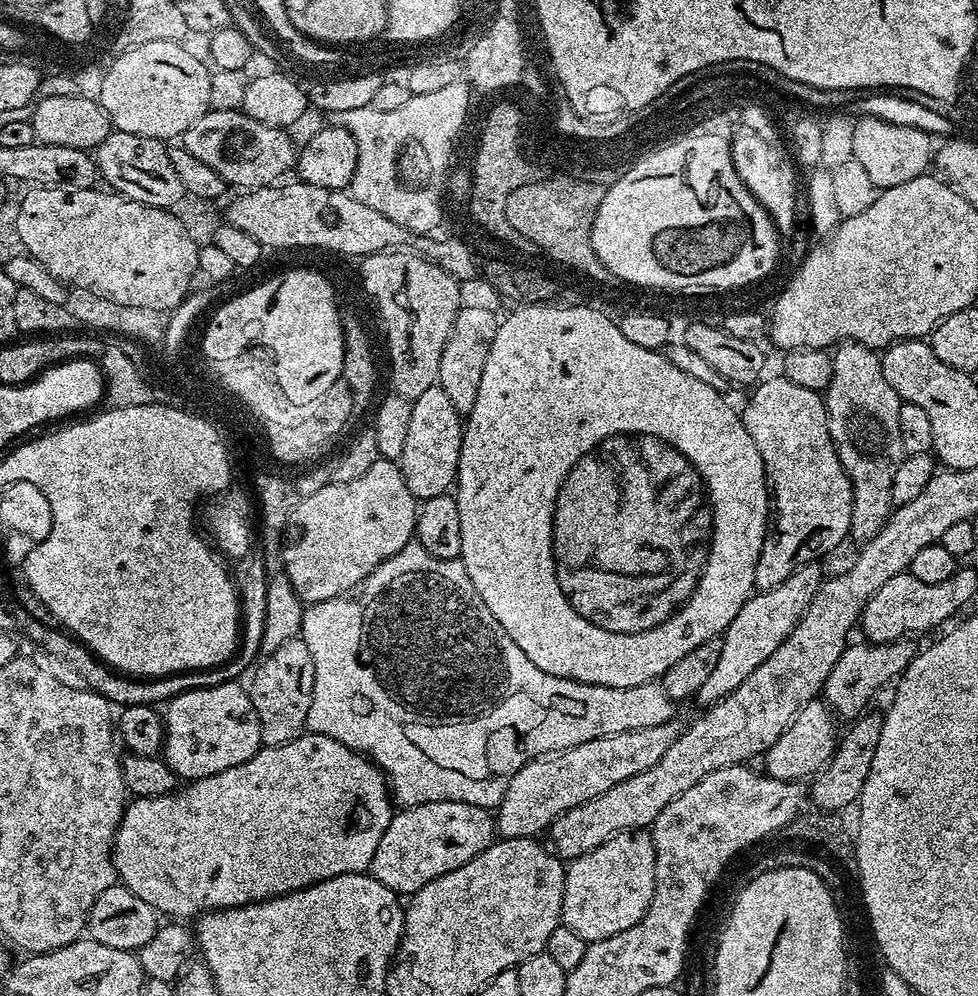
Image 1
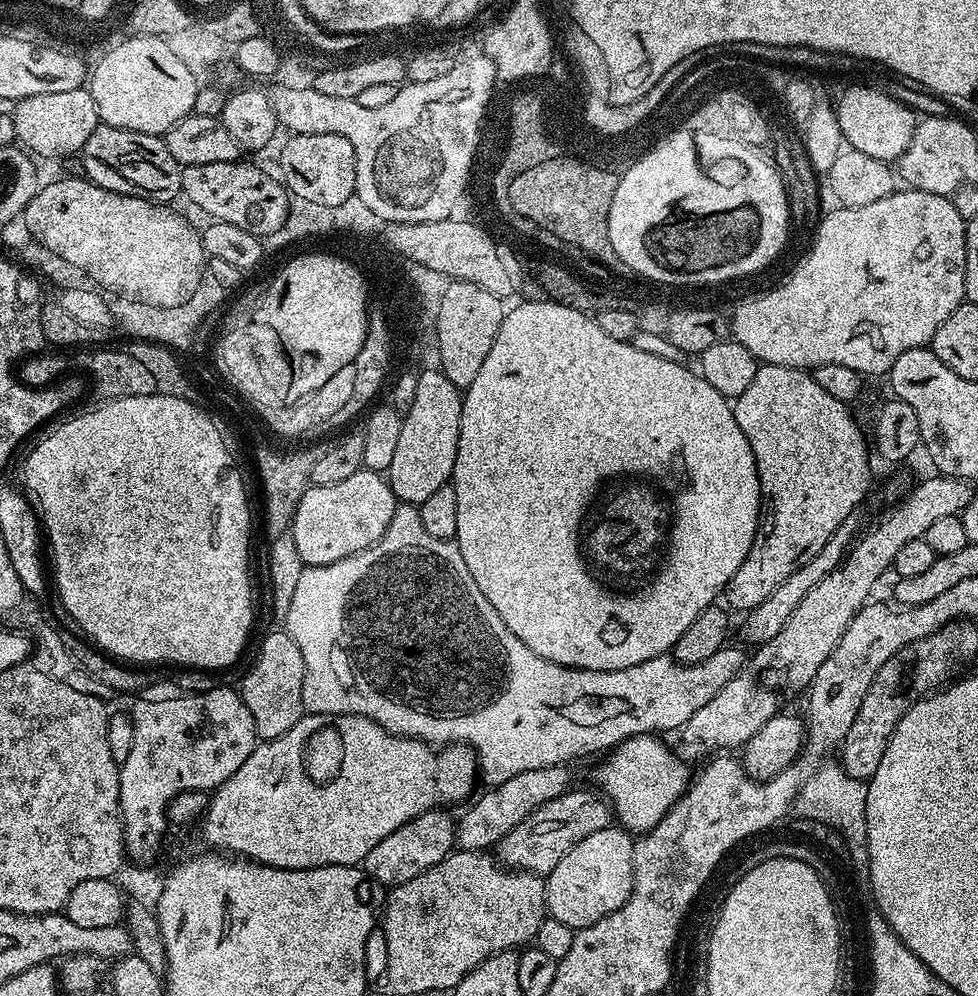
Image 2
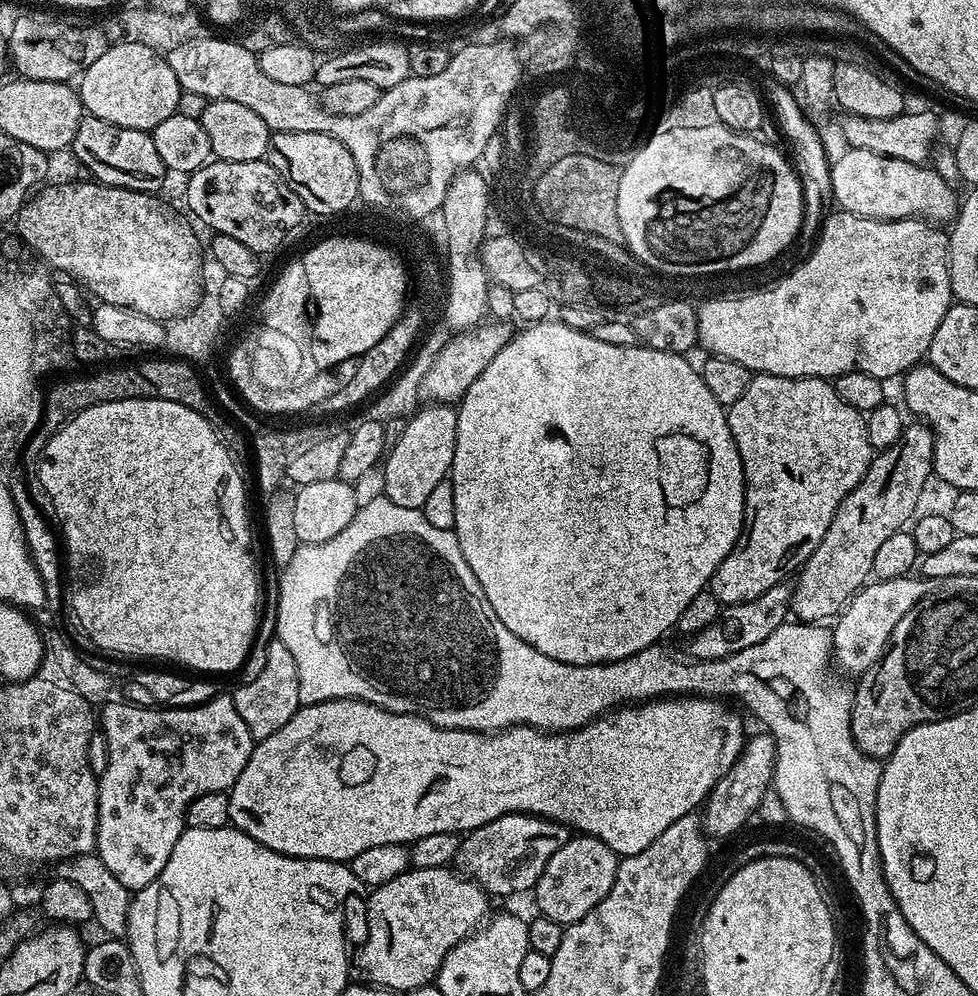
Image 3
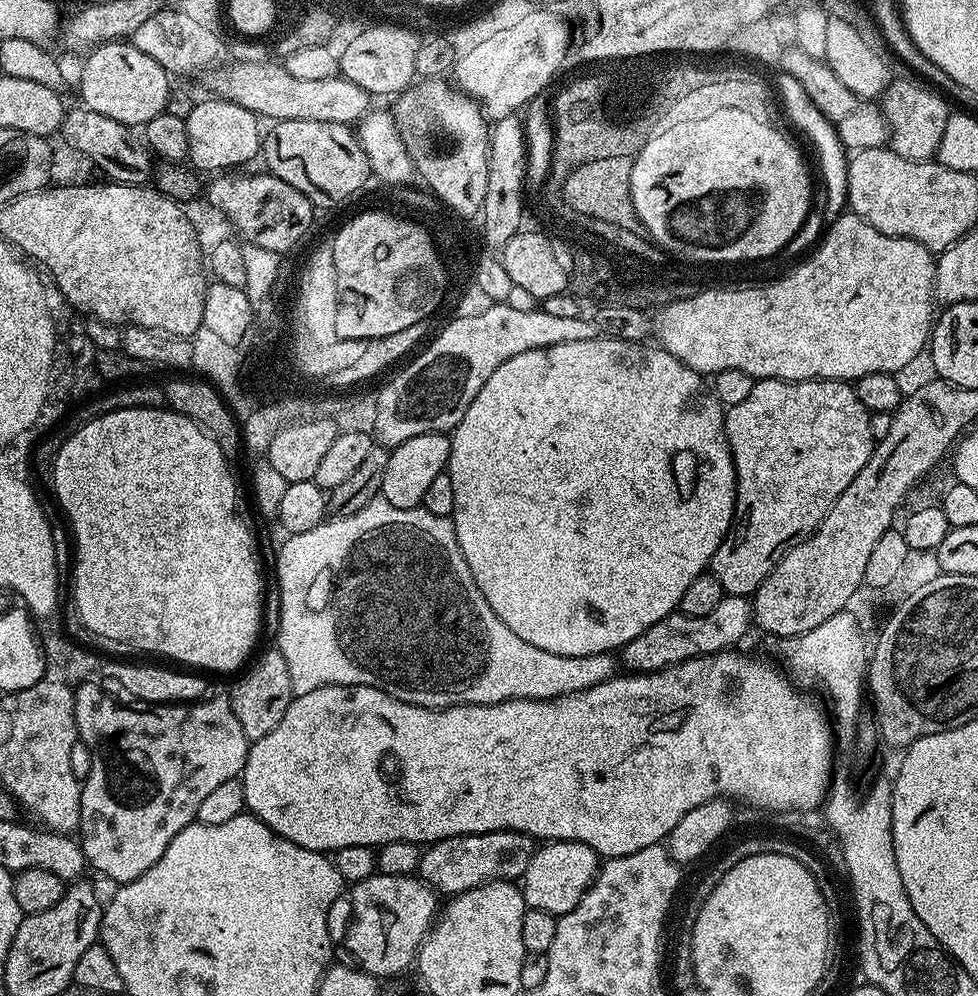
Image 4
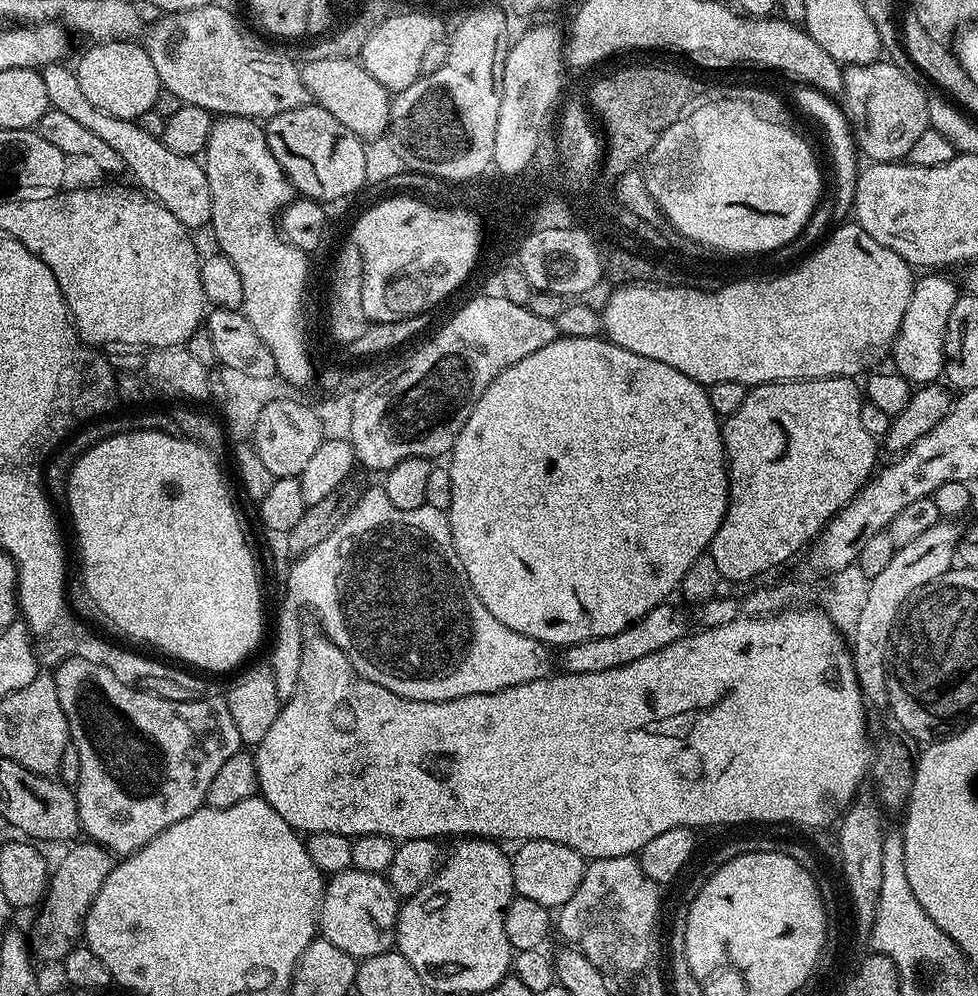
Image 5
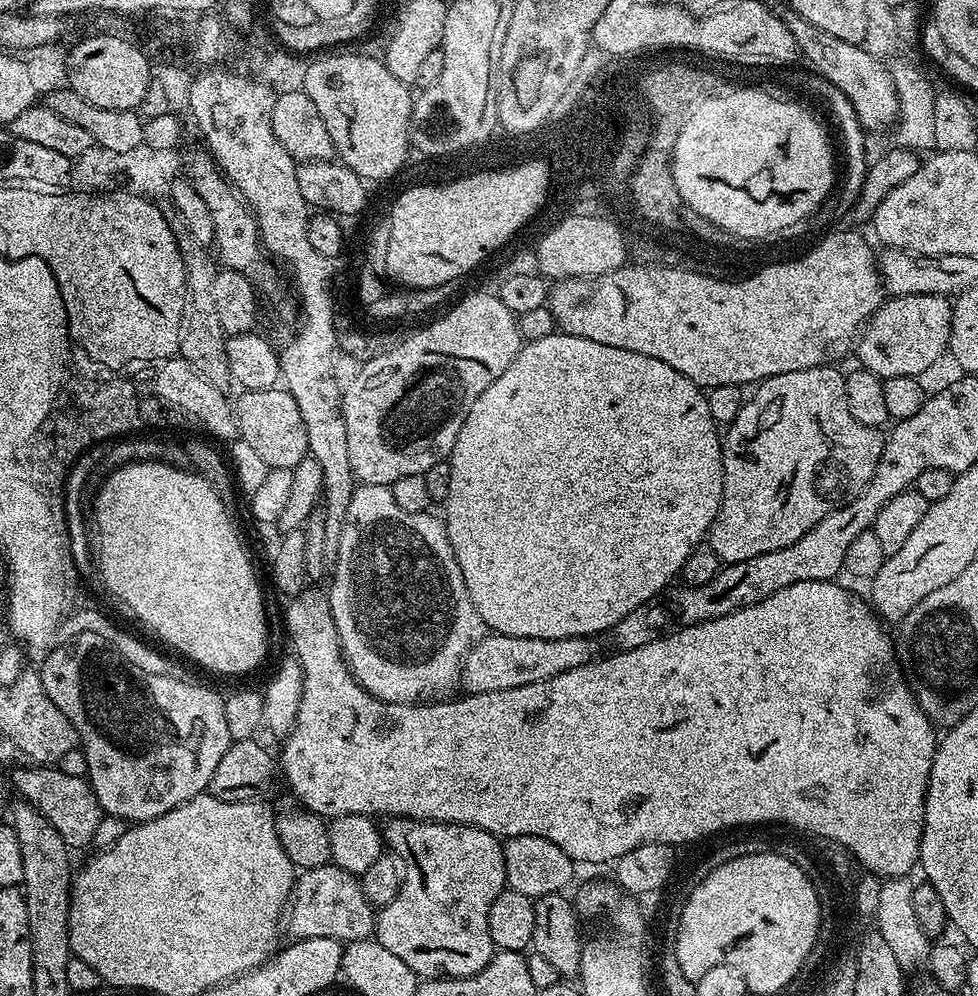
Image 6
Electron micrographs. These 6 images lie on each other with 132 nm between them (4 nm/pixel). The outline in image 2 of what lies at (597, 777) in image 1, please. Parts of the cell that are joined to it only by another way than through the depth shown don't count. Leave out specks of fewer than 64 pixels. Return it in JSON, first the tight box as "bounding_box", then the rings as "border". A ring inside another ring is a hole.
{"bounding_box":[455,766,572,852],"border":[[[564,766],[526,770],[506,782],[489,787],[485,796],[477,795],[467,805],[468,813],[461,820],[455,821],[456,848],[462,852],[488,852],[495,849],[500,840],[506,838],[506,834],[510,834],[510,830],[514,830],[530,814],[534,814],[534,810],[538,810],[546,802],[559,800],[569,791],[571,784],[568,783],[571,782],[572,776],[568,770]]]}

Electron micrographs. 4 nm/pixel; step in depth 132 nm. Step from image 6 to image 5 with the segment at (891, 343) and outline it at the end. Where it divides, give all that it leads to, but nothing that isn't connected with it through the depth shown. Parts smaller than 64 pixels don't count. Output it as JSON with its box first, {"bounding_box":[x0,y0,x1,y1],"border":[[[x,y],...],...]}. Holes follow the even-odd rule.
{"bounding_box":[890,270,962,386],"border":[[[932,270],[915,281],[910,294],[910,306],[906,306],[906,314],[902,318],[902,326],[898,330],[896,340],[892,343],[890,360],[895,371],[914,386],[937,383],[944,371],[944,335],[950,322],[950,310],[954,310],[954,302],[962,295],[961,289],[943,271]]]}

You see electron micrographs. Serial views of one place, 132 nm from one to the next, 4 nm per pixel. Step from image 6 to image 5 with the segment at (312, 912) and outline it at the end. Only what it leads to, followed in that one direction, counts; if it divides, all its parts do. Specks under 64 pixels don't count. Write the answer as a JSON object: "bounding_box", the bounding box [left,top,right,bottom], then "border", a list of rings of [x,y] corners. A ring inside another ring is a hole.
{"bounding_box":[318,868,401,961],"border":[[[347,868],[345,872],[338,872],[327,877],[324,885],[324,896],[320,900],[320,915],[318,917],[318,932],[321,937],[330,942],[334,942],[334,946],[338,946],[338,950],[346,950],[346,954],[350,954],[356,961],[369,960],[383,952],[393,951],[396,942],[396,919],[400,913],[401,901],[398,899],[396,891],[388,885],[387,879],[378,872],[363,872],[357,868]]]}

